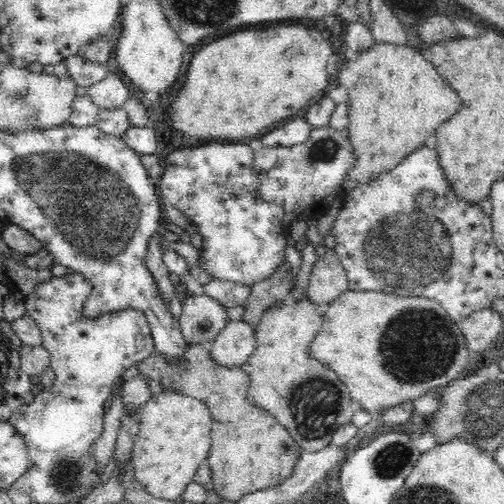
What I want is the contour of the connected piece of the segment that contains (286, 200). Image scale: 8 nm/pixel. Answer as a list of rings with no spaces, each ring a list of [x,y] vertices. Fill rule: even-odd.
[[[330,126],[312,130],[303,144],[276,148],[264,147],[254,156],[253,172],[257,174],[257,180],[259,180],[259,185],[255,188],[257,198],[261,196],[266,202],[280,205],[284,212],[293,212],[298,219],[316,221],[326,214],[330,202],[336,200],[338,189],[341,188],[348,172],[351,172],[354,162],[356,162],[356,155],[350,139],[345,133],[336,131]]]

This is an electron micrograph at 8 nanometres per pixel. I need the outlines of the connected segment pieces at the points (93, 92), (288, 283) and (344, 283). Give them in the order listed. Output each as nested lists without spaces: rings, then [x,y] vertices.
[[[107,70],[105,80],[88,88],[88,96],[99,110],[116,111],[123,109],[129,100],[130,92],[118,75]]]
[[[290,263],[282,264],[278,266],[276,274],[268,277],[260,282],[256,282],[251,286],[250,296],[245,306],[243,313],[243,321],[257,327],[260,324],[260,318],[262,314],[278,304],[278,302],[284,302],[286,296],[294,286],[292,282],[292,271],[290,271]]]
[[[334,249],[318,256],[312,272],[308,276],[307,298],[315,306],[324,309],[337,296],[350,290],[347,272]]]

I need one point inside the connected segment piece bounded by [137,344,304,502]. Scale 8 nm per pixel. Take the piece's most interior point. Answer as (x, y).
(250, 450)

